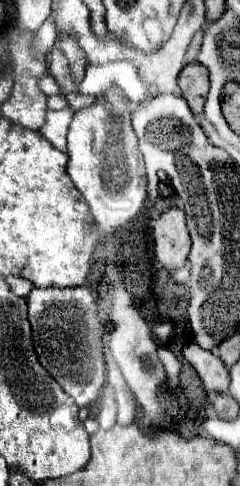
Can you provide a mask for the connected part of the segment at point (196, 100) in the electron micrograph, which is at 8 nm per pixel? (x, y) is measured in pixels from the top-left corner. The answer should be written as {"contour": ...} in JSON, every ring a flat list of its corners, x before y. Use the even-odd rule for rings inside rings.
{"contour":[[190,63,180,71,178,83,182,89,182,97,186,99,192,113,202,113,204,101,208,95,208,87,210,87,208,69,200,63]]}

